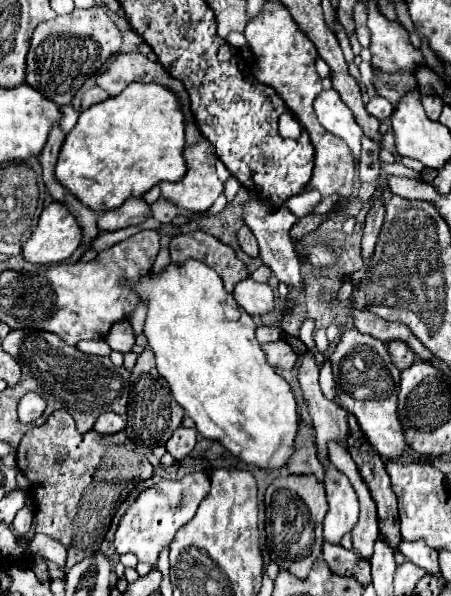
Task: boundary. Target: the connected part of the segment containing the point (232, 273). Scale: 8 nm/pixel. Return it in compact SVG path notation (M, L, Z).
M190 232L174 236L170 240L170 258L174 264L182 264L188 258L206 262L224 280L224 288L228 292L232 292L240 280L248 278L248 270L244 262L236 258L234 250L206 232Z

